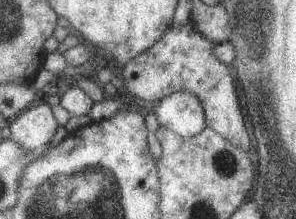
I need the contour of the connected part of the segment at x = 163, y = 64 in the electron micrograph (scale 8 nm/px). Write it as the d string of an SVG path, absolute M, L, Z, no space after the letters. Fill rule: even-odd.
M193 20L187 25L177 25L173 22L170 30L151 49L144 51L131 63L120 68L119 72L125 86L124 93L106 96L103 101L95 102L90 113L92 121L98 122L113 117L116 113L127 109L130 96L155 103L177 91L191 91L203 103L205 115L207 115L207 126L255 157L253 151L256 150L251 149L253 145L247 131L247 119L241 111L238 80L234 69L215 55L215 45L216 43L211 41L210 37L199 31Z

